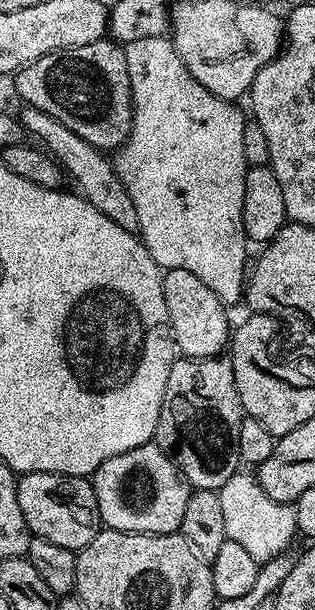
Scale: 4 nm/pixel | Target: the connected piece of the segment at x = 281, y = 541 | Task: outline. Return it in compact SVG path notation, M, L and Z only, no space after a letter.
M237 473L222 485L218 492L222 501L222 518L229 539L238 541L250 557L259 565L269 563L276 555L283 555L289 549L292 538L297 538L296 508L291 503L279 503L266 497L266 489L256 480L255 474Z

